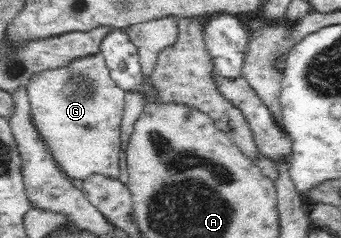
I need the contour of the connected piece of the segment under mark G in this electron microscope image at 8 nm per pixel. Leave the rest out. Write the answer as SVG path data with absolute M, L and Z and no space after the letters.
M100 54L77 59L71 66L43 71L27 87L33 123L52 158L68 177L83 179L89 172L119 176L120 123L124 89L113 80Z

